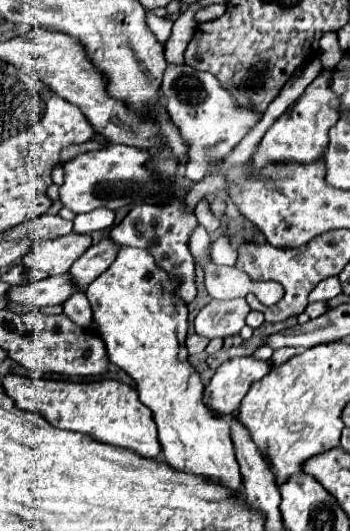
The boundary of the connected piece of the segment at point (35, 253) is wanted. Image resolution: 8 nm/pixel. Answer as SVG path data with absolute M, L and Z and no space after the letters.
M69 233L61 239L45 239L41 243L33 243L33 247L29 247L29 251L23 255L23 263L27 269L39 269L47 275L61 275L89 247L89 235Z

